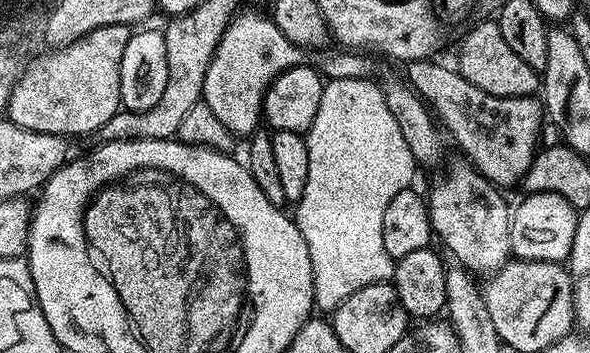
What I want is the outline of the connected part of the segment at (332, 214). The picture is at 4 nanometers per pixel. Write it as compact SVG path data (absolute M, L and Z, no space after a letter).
M327 80L323 85L321 106L317 106L317 114L305 133L307 149L309 150L309 182L305 182L305 194L297 201L297 208L299 208L297 223L309 246L309 258L313 266L315 308L319 310L324 308L327 314L334 313L335 309L341 306L341 302L345 302L345 298L349 298L349 294L357 294L357 290L370 284L382 284L390 281L395 275L396 261L391 260L389 254L385 254L385 242L381 242L381 222L385 219L385 210L388 208L389 202L393 202L393 198L397 198L397 194L401 190L412 187L413 181L411 179L415 176L415 170L417 171L417 163L405 144L404 135L401 134L396 119L389 112L384 89L378 88L379 86L378 83L370 80Z

